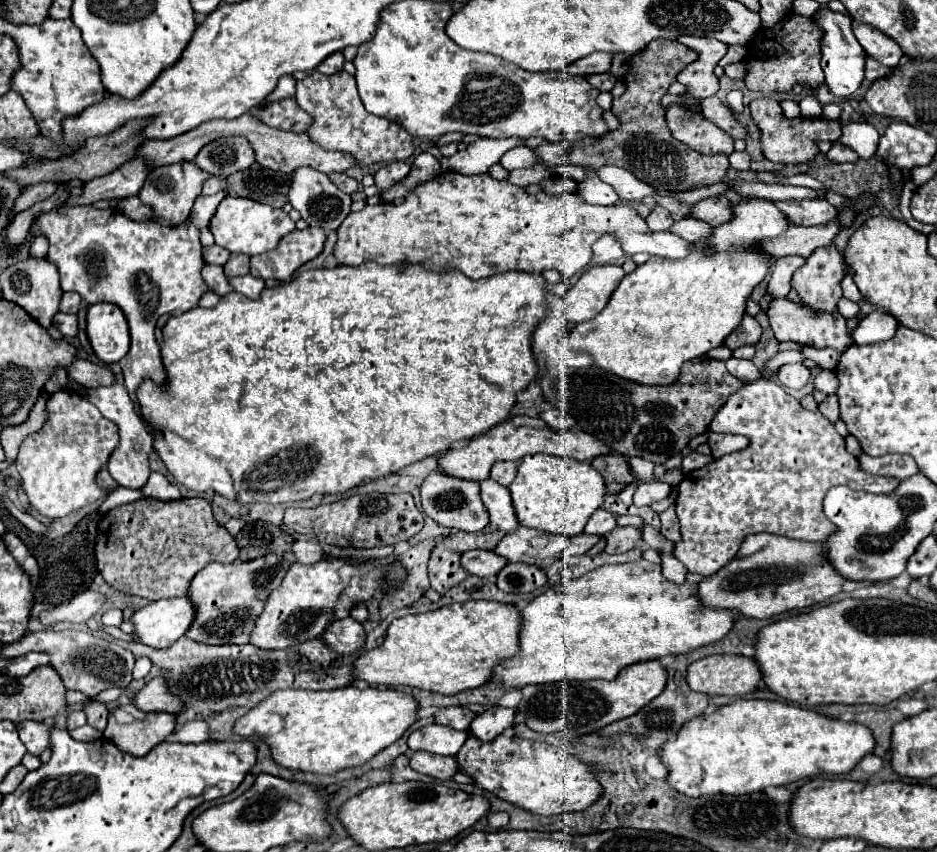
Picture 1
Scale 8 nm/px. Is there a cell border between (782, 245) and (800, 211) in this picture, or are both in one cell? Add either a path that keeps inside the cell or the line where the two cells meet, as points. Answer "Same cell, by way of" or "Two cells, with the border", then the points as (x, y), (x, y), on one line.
Two cells, with the border (790, 223), (796, 224), (797, 226), (806, 227), (823, 225), (825, 222), (830, 222), (831, 220), (833, 220), (833, 218), (836, 218), (838, 215)

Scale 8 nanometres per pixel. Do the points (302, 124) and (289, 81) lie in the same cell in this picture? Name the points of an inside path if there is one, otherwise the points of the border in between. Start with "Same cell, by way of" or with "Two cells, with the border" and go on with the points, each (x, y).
Two cells, with the border (261, 107), (267, 107), (269, 104), (274, 104), (275, 102), (286, 100), (287, 98), (294, 98)

